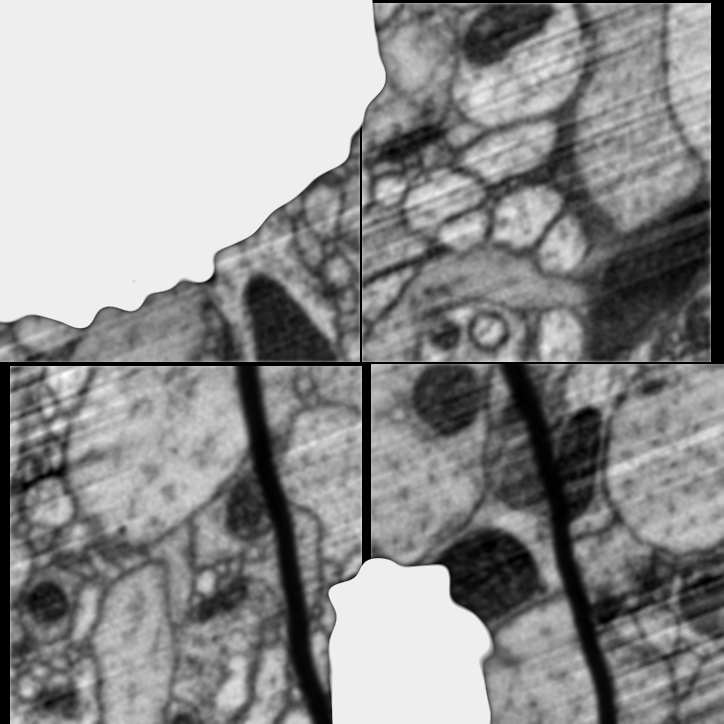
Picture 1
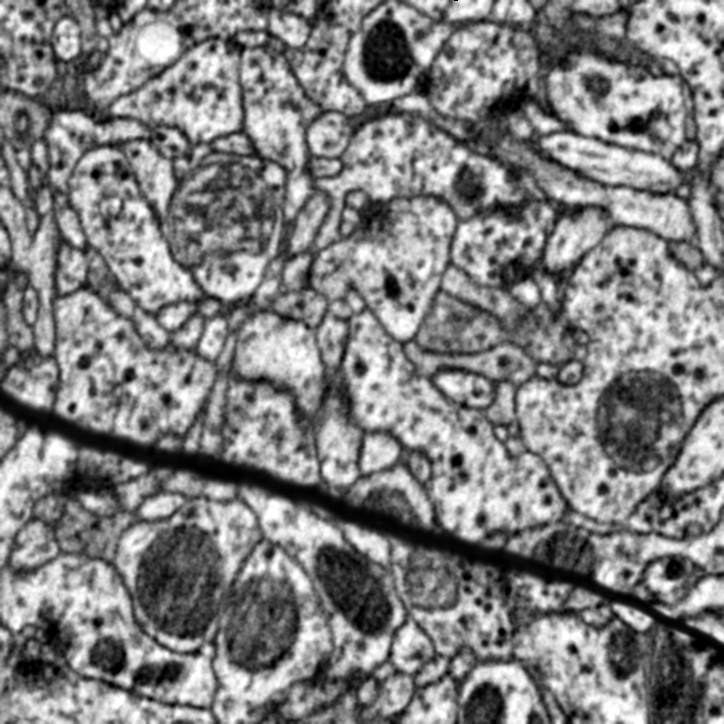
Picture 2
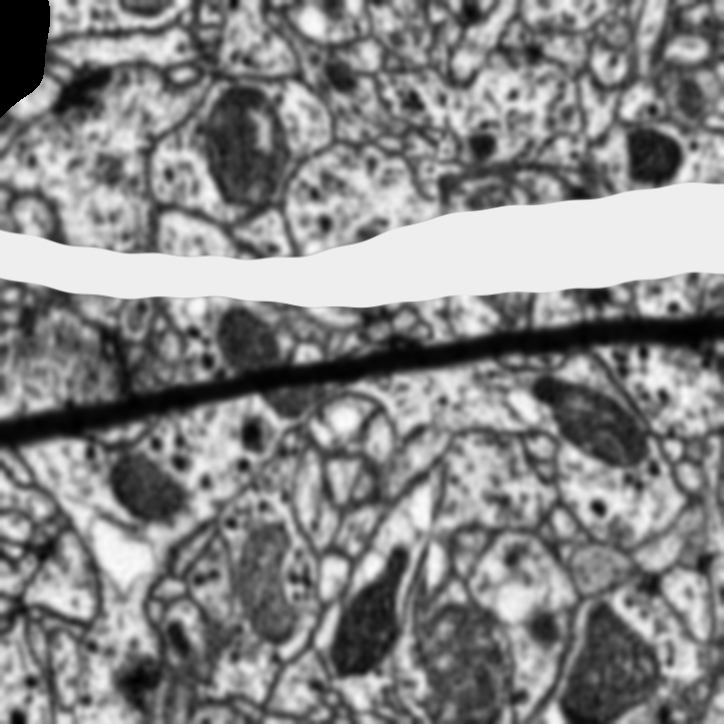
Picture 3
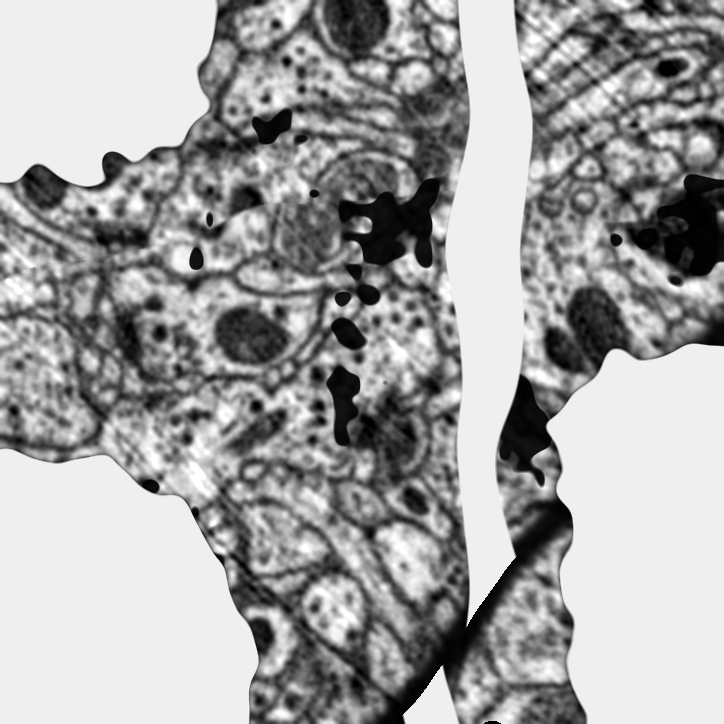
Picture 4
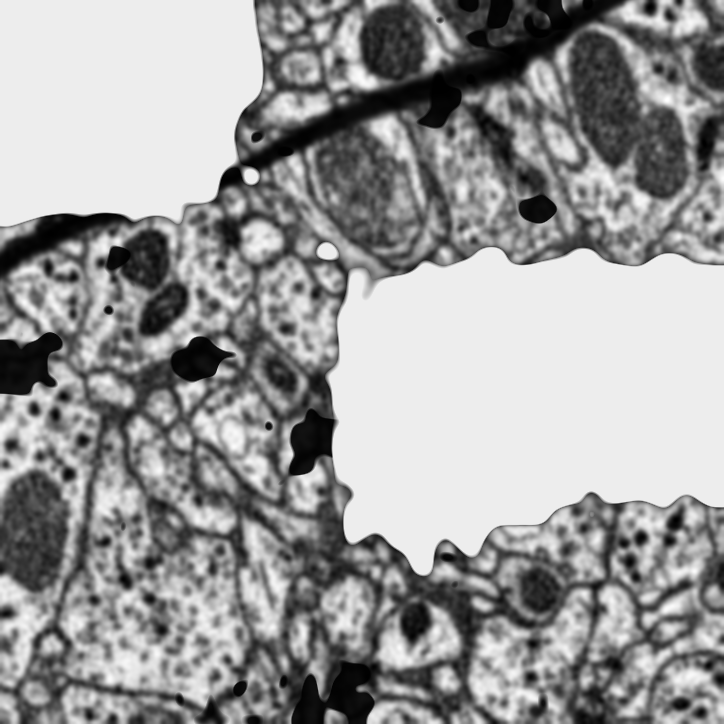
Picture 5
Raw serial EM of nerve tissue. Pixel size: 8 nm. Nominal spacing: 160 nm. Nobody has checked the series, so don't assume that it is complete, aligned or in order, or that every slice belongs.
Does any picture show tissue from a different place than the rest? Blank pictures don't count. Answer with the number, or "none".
1

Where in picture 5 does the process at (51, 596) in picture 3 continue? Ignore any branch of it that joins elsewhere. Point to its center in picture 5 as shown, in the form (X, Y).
(661, 539)

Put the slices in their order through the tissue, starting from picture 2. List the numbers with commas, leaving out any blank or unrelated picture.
2, 3, 4, 5

